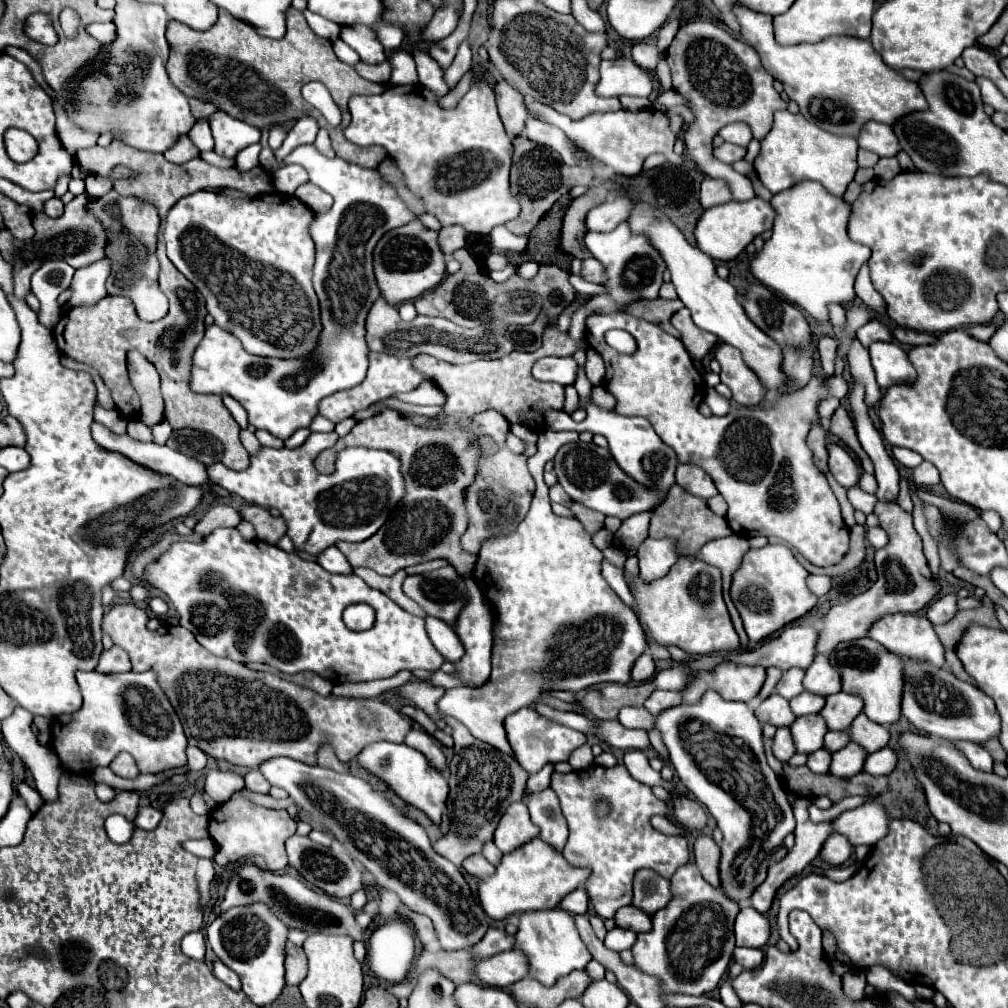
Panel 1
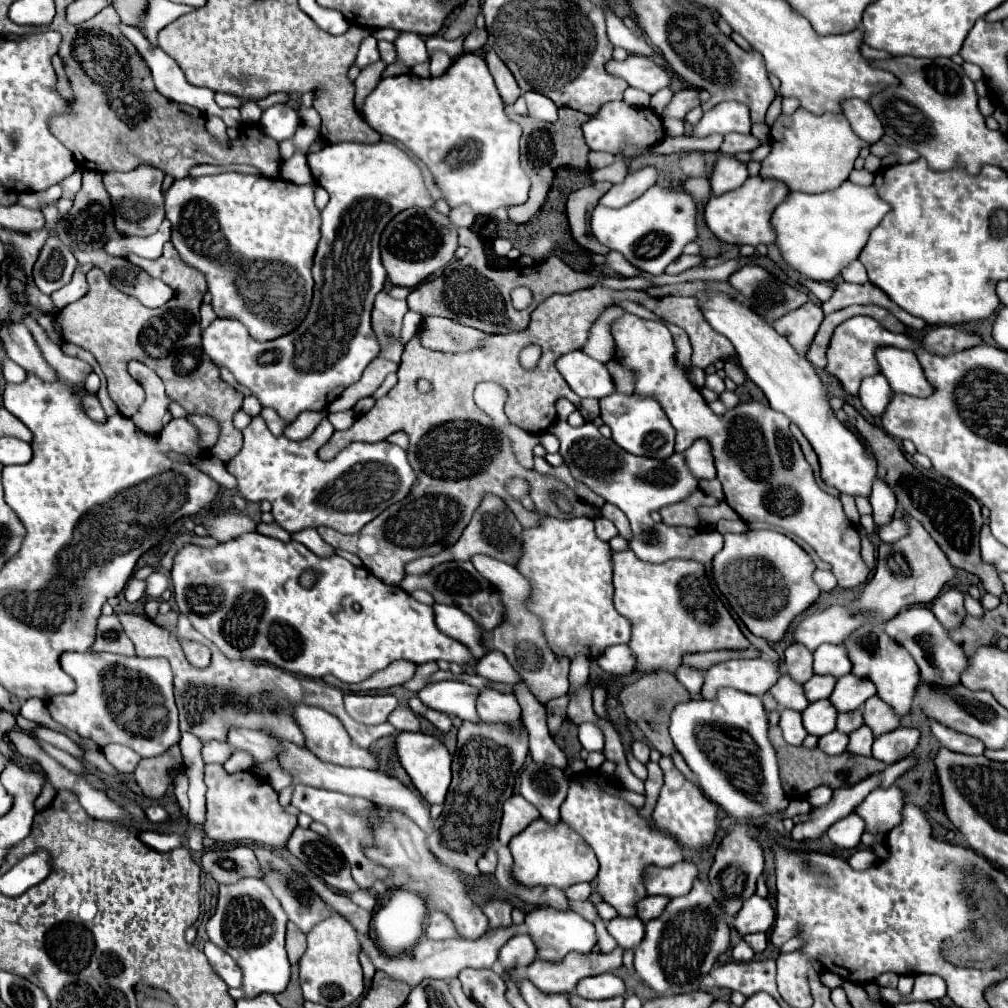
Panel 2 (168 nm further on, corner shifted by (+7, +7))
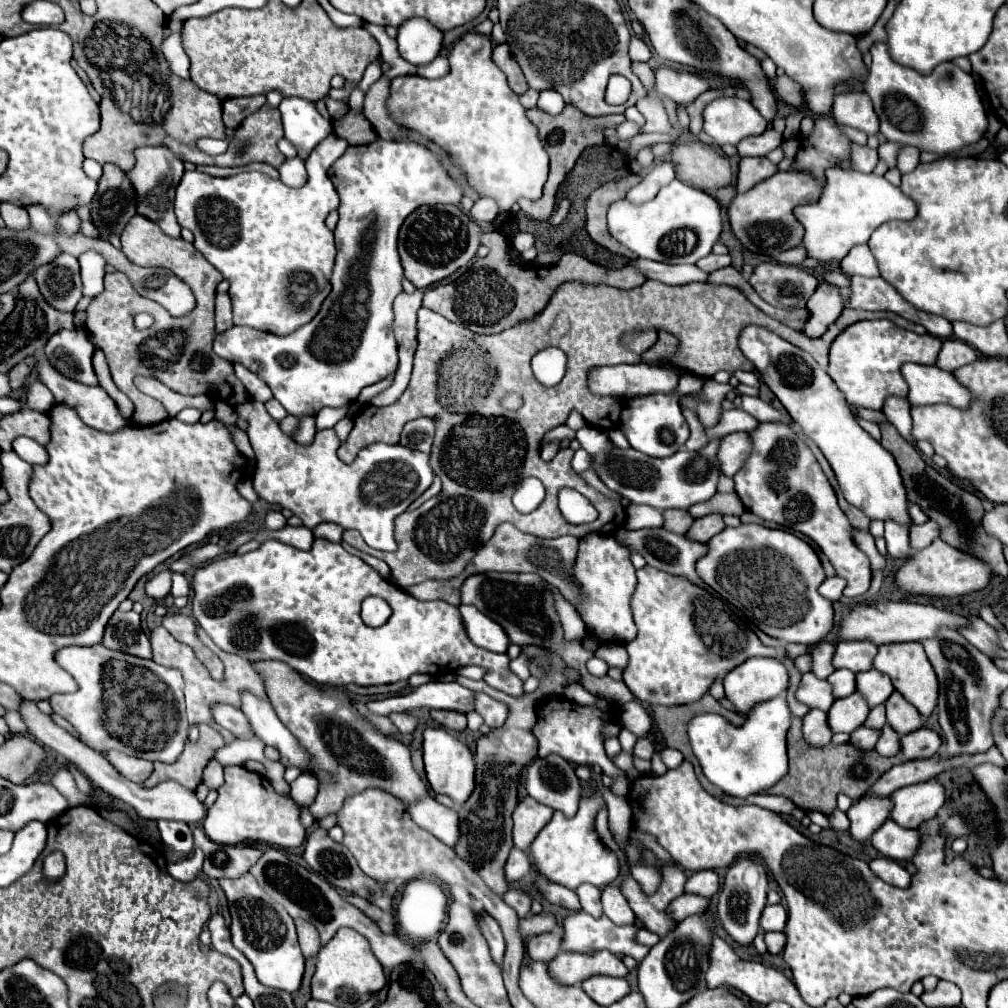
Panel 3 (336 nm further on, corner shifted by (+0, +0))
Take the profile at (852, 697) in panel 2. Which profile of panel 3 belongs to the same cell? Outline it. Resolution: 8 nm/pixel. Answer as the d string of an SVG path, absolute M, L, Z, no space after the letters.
M870 669L870 671L864 671L864 673L858 673L856 675L856 691L860 695L864 695L868 707L876 707L876 705L882 705L894 691L890 679L876 671L876 669Z

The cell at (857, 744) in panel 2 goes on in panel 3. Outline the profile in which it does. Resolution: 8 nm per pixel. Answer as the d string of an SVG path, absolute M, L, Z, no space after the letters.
M884 725L884 727L880 729L880 739L876 741L874 751L876 751L878 755L884 755L884 757L898 755L898 751L900 751L898 739L900 739L900 735L894 733L894 731L890 729L890 725Z

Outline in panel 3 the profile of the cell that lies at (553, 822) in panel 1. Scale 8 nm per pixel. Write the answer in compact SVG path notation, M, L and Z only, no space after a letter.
M560 755L534 759L526 769L526 789L538 803L562 811L564 817L572 817L582 799L580 779Z

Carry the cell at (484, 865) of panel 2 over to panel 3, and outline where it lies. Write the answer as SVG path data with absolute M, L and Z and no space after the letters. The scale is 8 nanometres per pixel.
M512 849L512 851L510 851L510 857L508 857L506 865L504 865L504 869L506 869L506 871L504 871L504 873L506 873L506 879L508 879L510 883L526 877L526 875L530 873L528 855L526 855L524 851L520 851L520 849Z

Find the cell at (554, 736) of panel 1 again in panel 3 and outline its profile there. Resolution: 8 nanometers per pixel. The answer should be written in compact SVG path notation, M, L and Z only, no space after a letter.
M476 693L476 711L482 715L484 723L492 729L504 725L508 717L508 705L488 697L486 693Z

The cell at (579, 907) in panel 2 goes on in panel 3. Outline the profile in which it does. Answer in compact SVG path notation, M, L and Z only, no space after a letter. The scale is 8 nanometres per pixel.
M532 873L532 875L534 875L534 879L538 881L538 885L540 885L544 897L546 897L550 903L554 903L554 905L558 905L558 907L564 907L564 909L568 909L568 911L580 911L580 909L582 909L582 907L580 907L580 901L578 901L578 895L576 895L572 889L566 889L566 887L562 887L562 885L556 885L556 883L550 883L550 881L546 881L544 877L540 877L538 873Z

